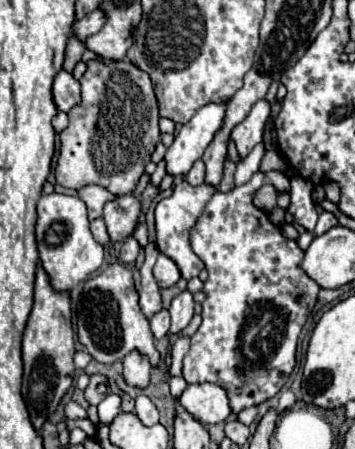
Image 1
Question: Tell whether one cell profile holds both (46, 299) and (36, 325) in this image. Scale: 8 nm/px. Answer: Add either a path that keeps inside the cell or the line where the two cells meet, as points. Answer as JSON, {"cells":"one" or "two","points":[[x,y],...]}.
{"cells":"one","points":[[46,314]]}

